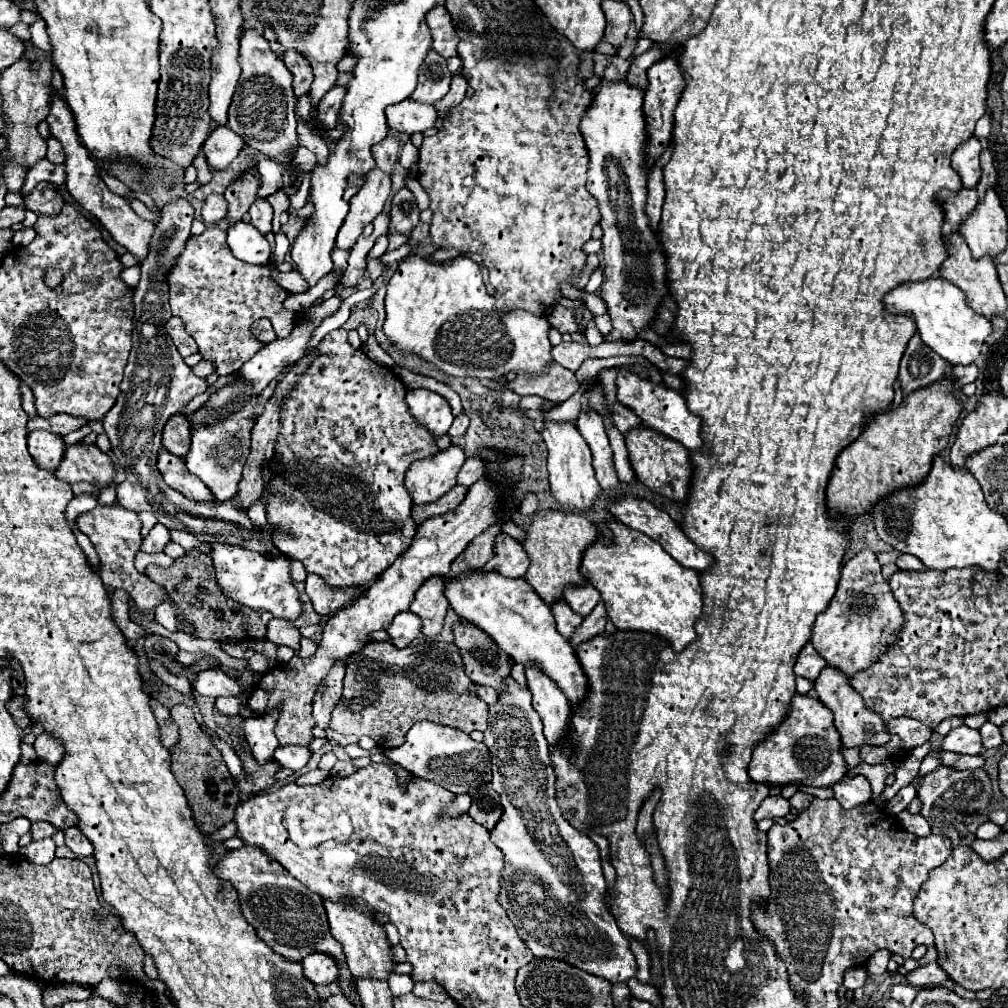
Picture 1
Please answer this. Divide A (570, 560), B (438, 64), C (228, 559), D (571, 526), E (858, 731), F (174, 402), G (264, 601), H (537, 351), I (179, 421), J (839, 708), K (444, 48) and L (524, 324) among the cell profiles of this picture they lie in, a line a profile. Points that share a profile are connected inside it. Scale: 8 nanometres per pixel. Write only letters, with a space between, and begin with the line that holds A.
A D
B
C G
E J
F
H L
I
K

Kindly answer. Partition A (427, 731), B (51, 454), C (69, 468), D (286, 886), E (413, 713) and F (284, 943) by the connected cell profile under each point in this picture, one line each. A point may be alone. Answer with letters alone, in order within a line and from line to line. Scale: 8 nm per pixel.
A
B
C
D F
E

